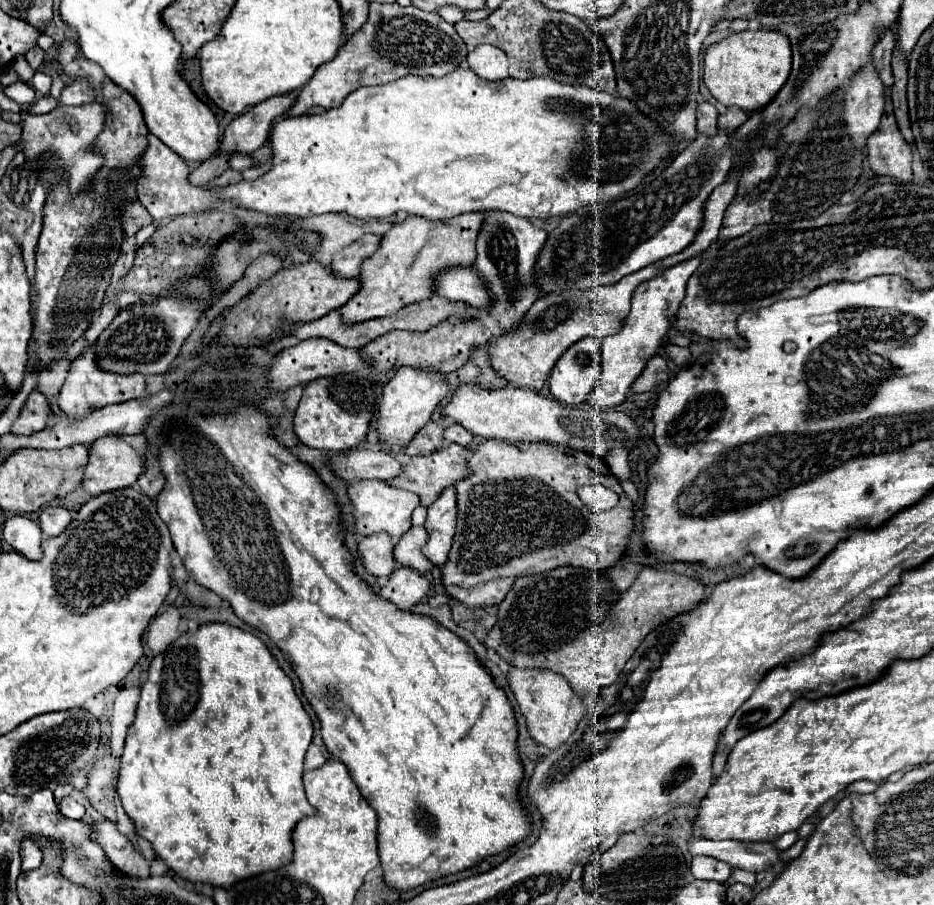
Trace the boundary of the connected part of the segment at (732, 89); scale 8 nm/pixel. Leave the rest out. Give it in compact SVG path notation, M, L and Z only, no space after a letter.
M743 30L729 34L705 50L703 80L709 92L723 106L737 106L755 112L781 90L791 72L791 42L777 30Z

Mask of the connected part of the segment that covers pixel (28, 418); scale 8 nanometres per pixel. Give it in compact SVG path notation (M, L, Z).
M31 392L27 404L23 406L21 410L21 416L19 420L13 424L11 432L13 434L23 434L23 436L29 436L33 432L39 432L45 428L45 422L49 420L51 416L51 406L47 402L47 398L41 394L41 392Z

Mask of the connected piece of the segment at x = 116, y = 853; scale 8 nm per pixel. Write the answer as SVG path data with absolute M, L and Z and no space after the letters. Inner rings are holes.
M103 820L93 824L93 836L105 850L105 856L111 860L111 864L117 870L123 870L125 874L137 874L139 878L149 876L149 860L143 858L141 852L137 852L127 836L123 836L113 822Z

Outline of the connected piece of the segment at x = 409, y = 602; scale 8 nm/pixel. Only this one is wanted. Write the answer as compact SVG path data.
M401 566L397 568L391 576L389 576L389 582L379 590L379 594L393 602L397 608L403 608L403 610L411 610L417 602L425 600L429 592L429 580L417 572L417 570L411 570L409 566Z

